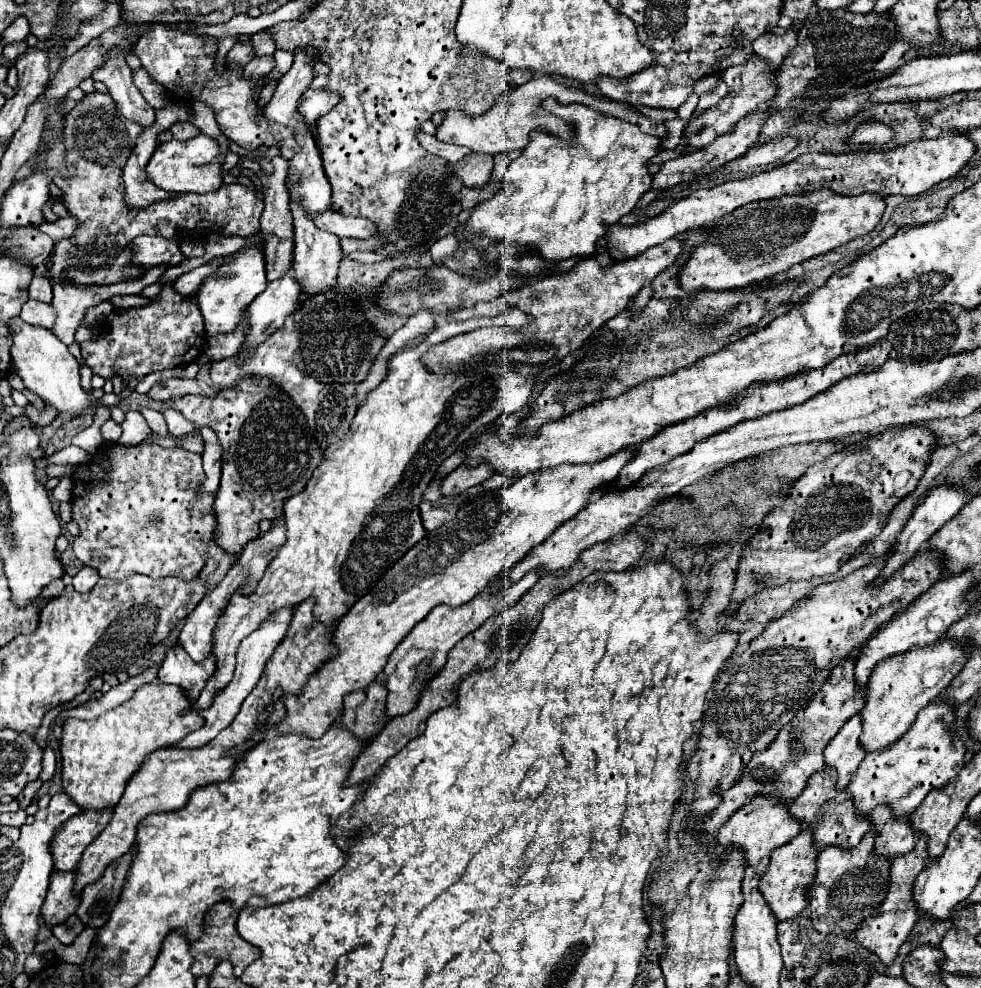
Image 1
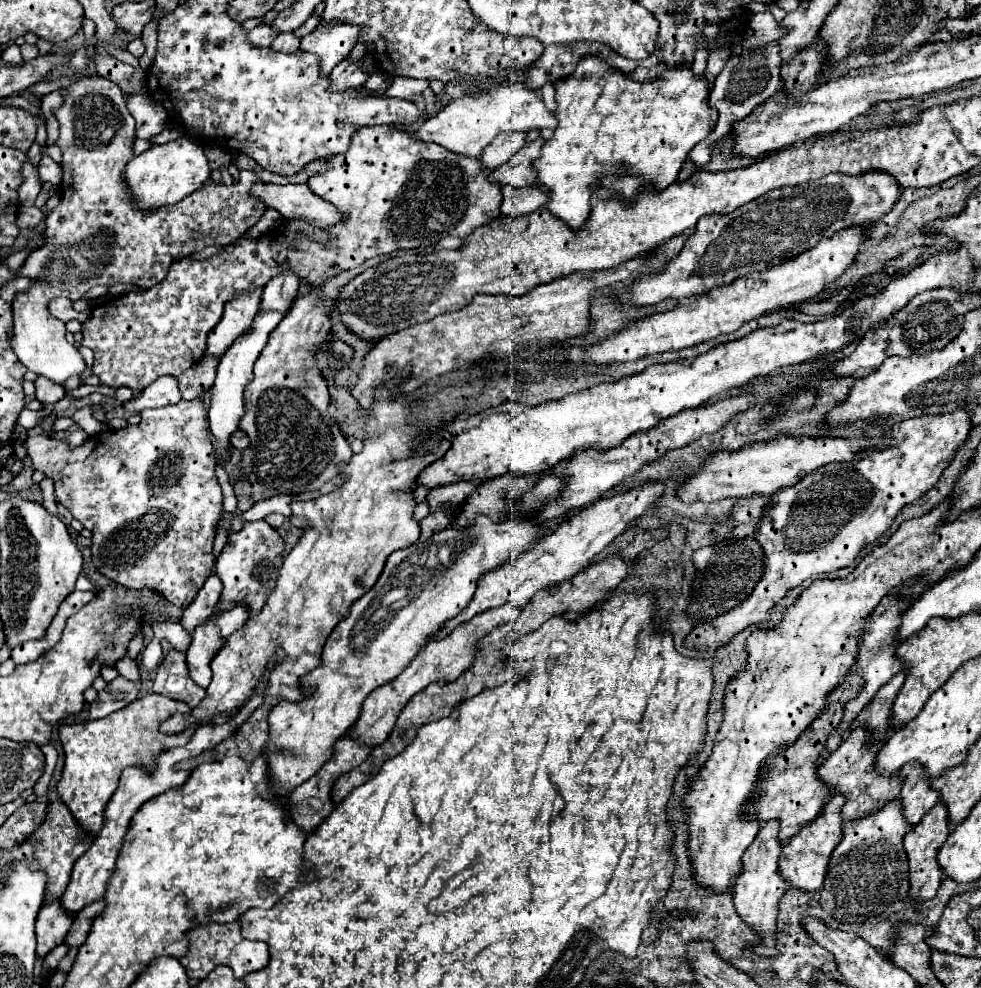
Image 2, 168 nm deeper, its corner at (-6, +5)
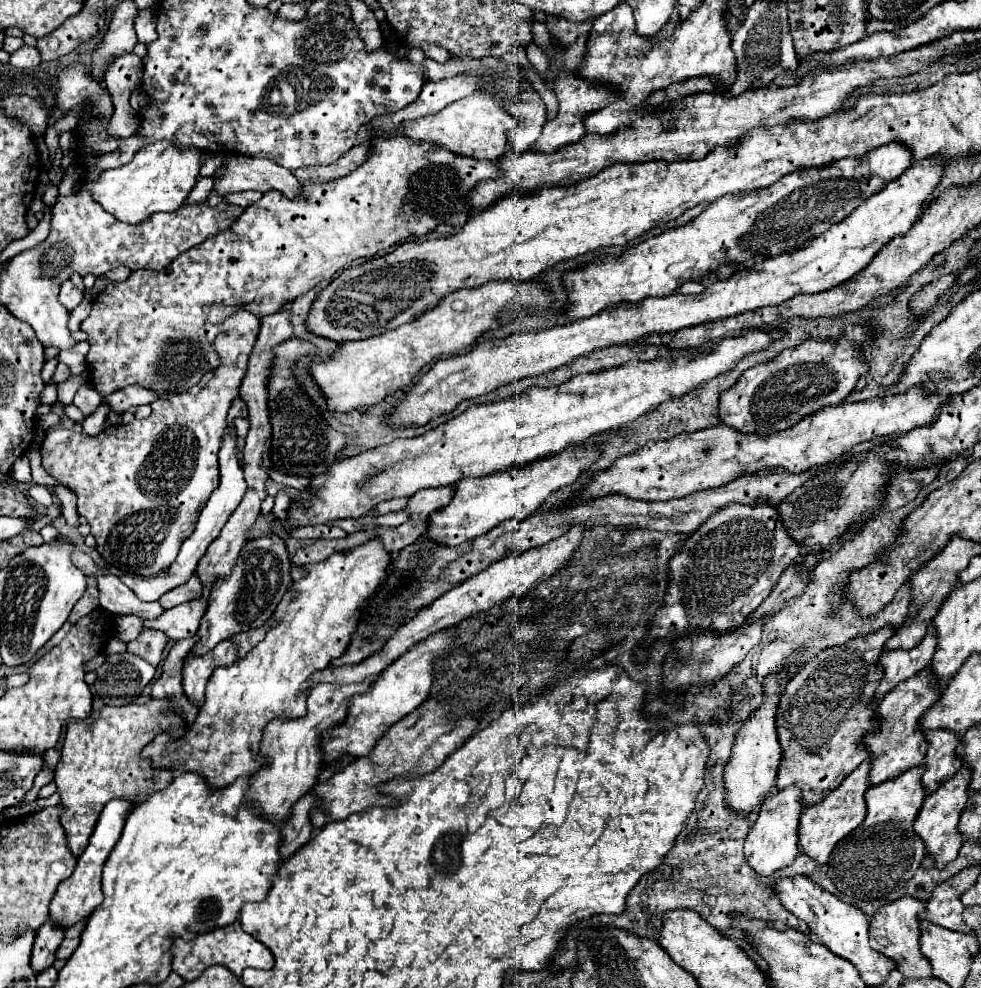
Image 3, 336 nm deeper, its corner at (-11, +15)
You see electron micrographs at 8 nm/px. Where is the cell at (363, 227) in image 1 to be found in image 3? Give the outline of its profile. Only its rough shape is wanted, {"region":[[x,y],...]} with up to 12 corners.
{"region":[[229,157],[219,195],[279,191],[303,197],[303,183],[269,159]]}

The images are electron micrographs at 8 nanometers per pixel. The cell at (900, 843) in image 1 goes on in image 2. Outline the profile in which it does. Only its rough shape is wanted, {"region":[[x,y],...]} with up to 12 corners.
{"region":[[924,767],[900,769],[900,799],[910,825],[940,801]]}

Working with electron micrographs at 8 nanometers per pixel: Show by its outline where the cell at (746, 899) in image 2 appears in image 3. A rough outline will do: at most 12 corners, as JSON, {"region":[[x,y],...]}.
{"region":[[797,787],[763,801],[745,859],[771,877],[799,855]]}

